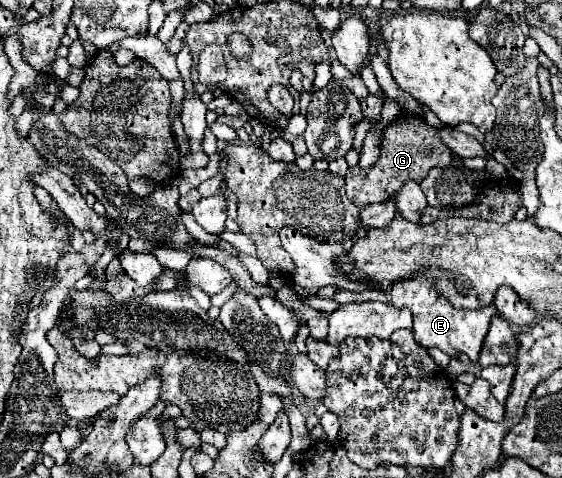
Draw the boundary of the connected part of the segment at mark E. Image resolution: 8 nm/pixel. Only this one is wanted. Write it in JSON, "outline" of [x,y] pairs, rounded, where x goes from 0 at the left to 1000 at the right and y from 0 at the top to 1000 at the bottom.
{"outline":[[[769,563],[769,567],[754,567],[740,579],[726,579],[726,584],[712,584],[694,600],[694,630],[705,642],[726,642],[737,659],[737,705],[747,722],[754,726],[779,726],[790,738],[797,738],[801,747],[815,743],[815,738],[829,738],[843,759],[851,755],[854,730],[858,730],[858,713],[861,701],[868,697],[872,684],[872,667],[883,659],[883,638],[868,638],[861,646],[811,646],[804,642],[804,634],[776,609],[772,600],[772,584],[790,571],[797,584],[808,588],[811,605],[826,609],[833,605],[833,592],[822,584],[819,571],[801,571],[794,563]]]}

